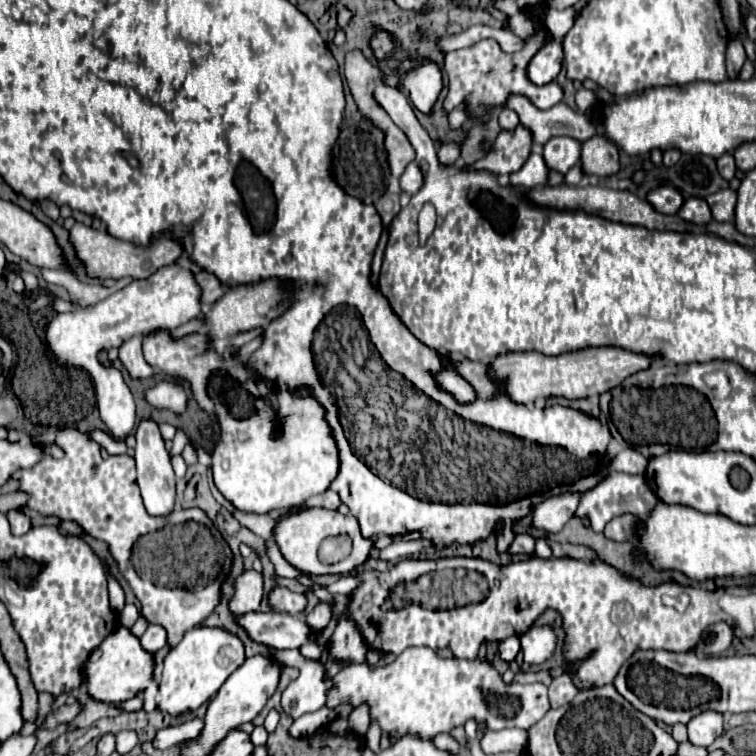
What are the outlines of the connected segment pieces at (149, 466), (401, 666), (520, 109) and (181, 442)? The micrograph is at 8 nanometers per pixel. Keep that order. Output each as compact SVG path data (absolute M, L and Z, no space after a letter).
M144 418L138 422L134 452L136 452L134 458L136 458L136 468L138 468L138 486L140 486L146 510L152 516L170 514L176 508L176 490L174 490L176 478L174 478L174 470L170 464L170 454L164 446L164 438L160 434L160 426L152 418Z
M406 648L392 664L370 668L368 664L350 664L340 674L334 676L334 688L328 694L326 706L334 708L342 702L350 702L352 706L358 706L362 702L370 704L370 716L380 722L380 728L384 734L392 736L404 736L414 734L420 738L434 738L440 732L450 732L454 726L466 724L468 720L474 720L478 726L482 724L486 730L498 732L506 728L530 728L530 724L536 724L542 720L542 716L550 710L548 702L548 688L544 684L506 684L502 680L502 674L494 668L494 664L484 658L474 660L462 660L462 658L438 658L434 650L430 648Z
M510 96L506 106L514 110L520 122L532 132L536 144L546 144L552 136L572 136L580 142L588 140L590 136L598 134L598 114L580 114L574 112L564 102L556 104L554 108L540 110L526 100L526 96Z
M176 428L176 436L174 436L172 442L174 442L174 444L172 444L172 448L170 448L170 454L180 454L180 452L184 450L184 446L190 442L190 438L188 438L188 434L186 434L182 428Z

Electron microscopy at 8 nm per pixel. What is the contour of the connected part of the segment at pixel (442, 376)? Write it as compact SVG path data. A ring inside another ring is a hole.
M440 354L440 360L442 360L442 370L434 374L436 386L442 388L444 392L450 392L454 400L458 400L458 404L472 404L478 398L474 388L458 374L456 366L452 366L446 354Z

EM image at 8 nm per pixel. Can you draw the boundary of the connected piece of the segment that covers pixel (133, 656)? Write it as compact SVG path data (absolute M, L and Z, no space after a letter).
M120 626L114 634L110 634L100 644L100 648L96 648L92 652L90 660L84 666L84 672L86 672L84 686L96 700L120 704L120 702L126 702L126 700L134 698L136 694L144 692L146 686L154 678L154 670L156 670L154 654L146 652L134 634L128 628Z

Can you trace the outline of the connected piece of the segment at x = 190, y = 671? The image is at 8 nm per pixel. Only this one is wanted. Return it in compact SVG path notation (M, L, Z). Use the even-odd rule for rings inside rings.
M198 626L184 634L180 644L172 648L164 660L160 678L160 702L158 708L168 714L182 714L200 708L212 698L224 680L246 660L244 642L222 626Z

